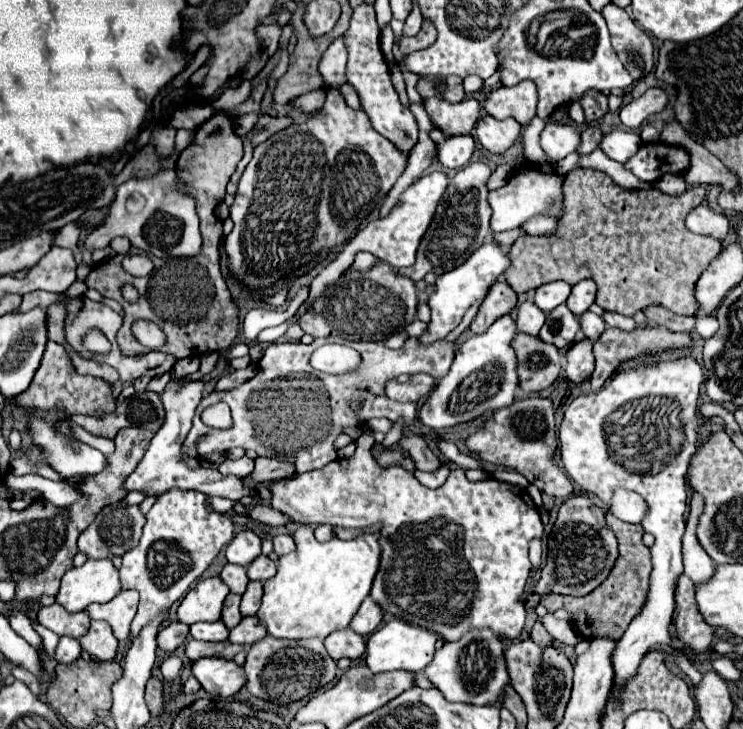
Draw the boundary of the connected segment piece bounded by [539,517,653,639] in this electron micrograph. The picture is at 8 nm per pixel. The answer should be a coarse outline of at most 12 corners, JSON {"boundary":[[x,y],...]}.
{"boundary":[[609,517],[619,559],[585,597],[541,595],[585,639],[619,639],[651,579],[643,527]]}

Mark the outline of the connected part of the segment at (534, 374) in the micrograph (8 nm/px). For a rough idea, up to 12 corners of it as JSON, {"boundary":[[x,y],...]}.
{"boundary":[[519,333],[513,349],[521,389],[555,383],[561,355],[555,345]]}

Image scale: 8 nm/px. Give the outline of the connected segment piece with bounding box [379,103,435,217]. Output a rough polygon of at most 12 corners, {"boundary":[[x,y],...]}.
{"boundary":[[411,103],[419,123],[419,141],[403,175],[385,197],[379,217],[387,217],[407,185],[429,169],[435,143],[433,123],[421,105]]}

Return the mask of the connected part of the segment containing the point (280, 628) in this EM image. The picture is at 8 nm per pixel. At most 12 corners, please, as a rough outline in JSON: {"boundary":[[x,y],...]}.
{"boundary":[[379,535],[295,553],[263,585],[257,617],[277,639],[325,639],[369,595]]}

